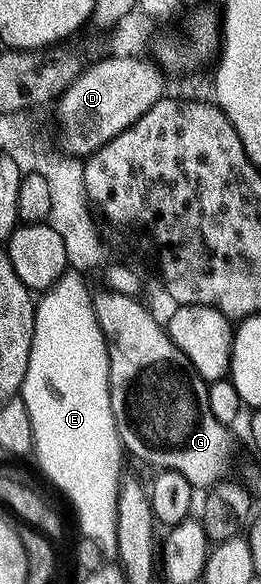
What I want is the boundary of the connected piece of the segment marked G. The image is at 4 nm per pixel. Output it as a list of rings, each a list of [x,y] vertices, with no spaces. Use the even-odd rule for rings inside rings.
[[[101,288],[93,292],[93,311],[98,327],[108,348],[108,386],[110,407],[114,411],[114,423],[118,427],[120,444],[129,454],[140,461],[153,465],[153,470],[169,469],[186,475],[193,487],[207,487],[229,476],[228,464],[232,461],[232,437],[229,426],[214,419],[208,398],[209,382],[197,375],[192,364],[178,351],[168,337],[167,328],[156,322],[155,317],[144,307],[142,300],[114,290]]]

